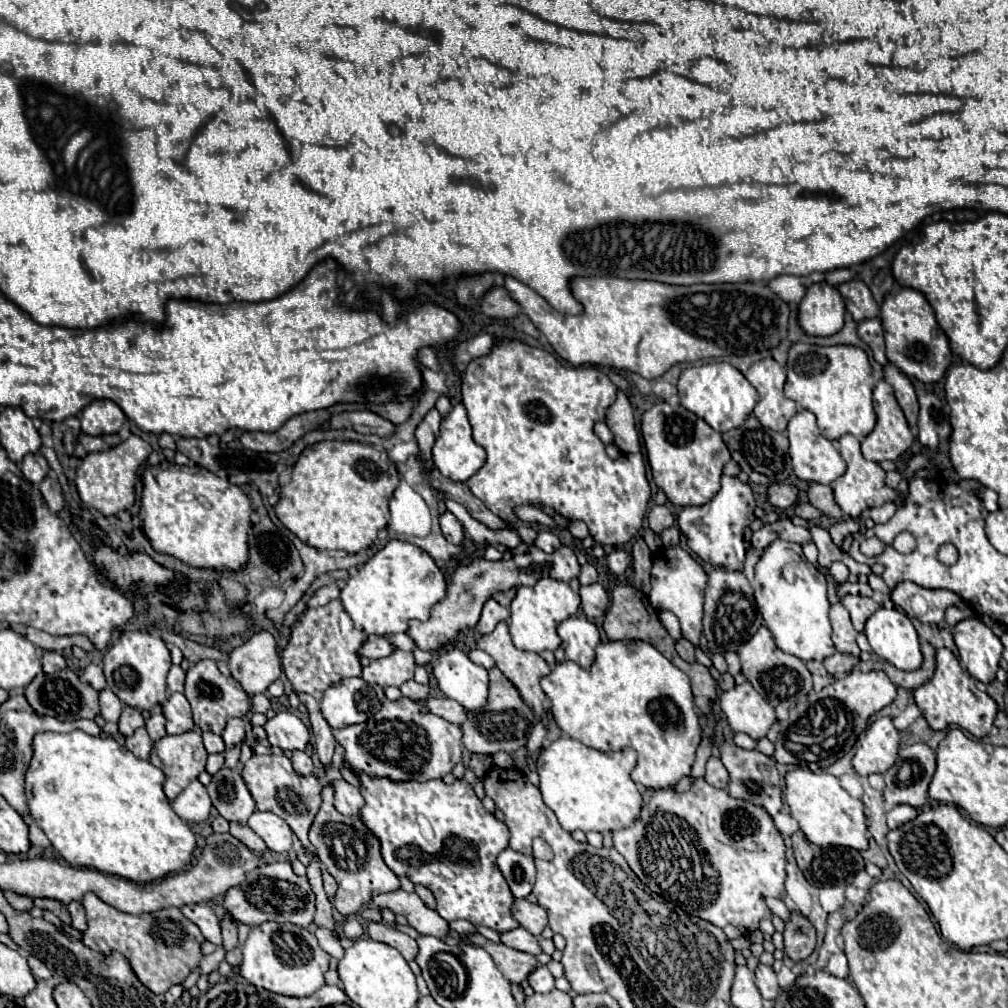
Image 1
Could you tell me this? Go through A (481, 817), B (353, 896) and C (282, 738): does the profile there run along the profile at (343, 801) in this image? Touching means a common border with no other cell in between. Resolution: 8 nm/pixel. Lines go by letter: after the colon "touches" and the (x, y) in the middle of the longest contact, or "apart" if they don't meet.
A: touches (360, 808)
B: touches (336, 808)
C: apart

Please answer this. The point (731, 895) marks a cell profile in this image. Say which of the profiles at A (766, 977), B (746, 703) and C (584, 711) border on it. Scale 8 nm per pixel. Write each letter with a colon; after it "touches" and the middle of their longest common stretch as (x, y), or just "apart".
A: apart
B: apart
C: touches (662, 789)

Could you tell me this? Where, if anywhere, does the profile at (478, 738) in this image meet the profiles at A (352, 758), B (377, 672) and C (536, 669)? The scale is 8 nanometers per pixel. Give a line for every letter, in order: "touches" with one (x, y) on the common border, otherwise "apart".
A: touches (462, 736)
B: apart
C: touches (518, 691)

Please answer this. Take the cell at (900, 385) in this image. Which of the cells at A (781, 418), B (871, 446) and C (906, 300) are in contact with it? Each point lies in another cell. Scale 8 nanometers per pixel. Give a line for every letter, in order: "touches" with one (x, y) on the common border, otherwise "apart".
A: apart
B: touches (897, 402)
C: touches (900, 370)

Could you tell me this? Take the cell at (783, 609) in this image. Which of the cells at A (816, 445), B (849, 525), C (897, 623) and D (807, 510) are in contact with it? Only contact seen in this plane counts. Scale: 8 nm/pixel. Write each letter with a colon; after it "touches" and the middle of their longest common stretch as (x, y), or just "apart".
A: apart
B: apart
C: apart
D: apart

